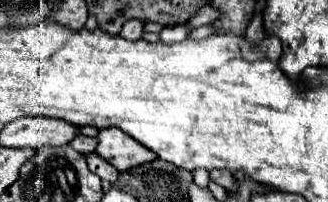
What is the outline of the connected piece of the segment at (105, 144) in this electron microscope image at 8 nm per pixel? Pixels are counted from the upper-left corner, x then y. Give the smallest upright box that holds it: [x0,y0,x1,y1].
[96,127,158,171]

